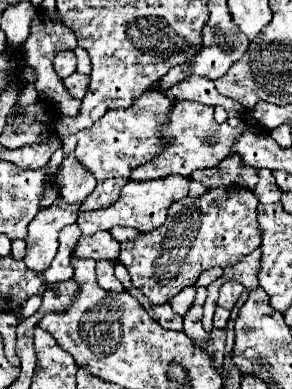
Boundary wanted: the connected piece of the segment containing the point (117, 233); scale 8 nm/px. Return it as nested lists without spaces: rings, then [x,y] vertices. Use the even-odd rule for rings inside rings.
[[[124,226],[110,228],[108,232],[110,232],[118,242],[122,242],[122,240],[130,240],[130,238],[136,238],[136,236],[138,236],[138,232],[136,232],[136,230],[132,230],[132,228],[124,228]]]

